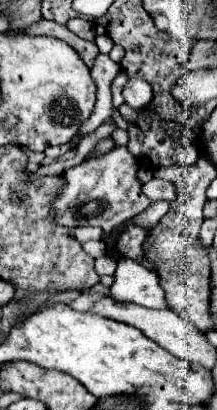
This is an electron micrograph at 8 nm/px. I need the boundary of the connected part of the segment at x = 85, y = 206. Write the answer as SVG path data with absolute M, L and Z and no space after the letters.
M125 146L113 148L109 154L101 158L89 158L79 166L73 166L61 174L65 186L53 200L53 222L65 228L77 226L97 226L103 230L103 242L111 236L111 232L123 224L125 220L147 210L151 200L141 192L141 184L135 178L139 164L133 160L131 152Z

